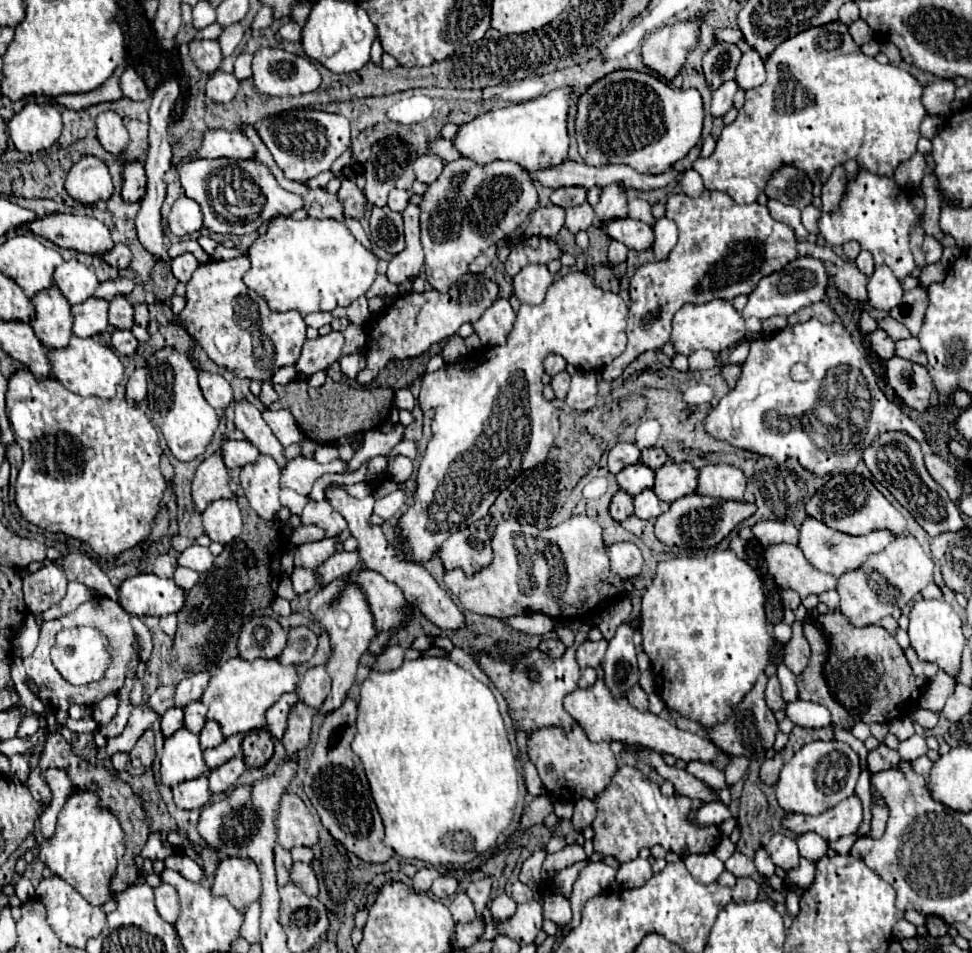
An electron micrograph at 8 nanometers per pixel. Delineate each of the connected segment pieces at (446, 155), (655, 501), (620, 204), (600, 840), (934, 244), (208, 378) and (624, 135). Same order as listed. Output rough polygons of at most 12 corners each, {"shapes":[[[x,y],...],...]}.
{"shapes":[[[442,137],[431,142],[429,149],[445,162],[461,156],[452,142]],[[652,489],[634,497],[634,515],[654,519],[670,505],[660,501]],[[606,185],[598,205],[596,221],[628,215],[626,189]],[[636,767],[596,797],[594,849],[620,863],[662,845],[712,853],[718,827],[694,827],[688,797],[662,797]],[[924,235],[922,251],[926,263],[942,257],[942,245],[934,237]],[[198,371],[204,399],[218,411],[232,401],[230,383],[210,371]],[[614,71],[578,101],[584,163],[664,173],[700,141],[696,89]]]}

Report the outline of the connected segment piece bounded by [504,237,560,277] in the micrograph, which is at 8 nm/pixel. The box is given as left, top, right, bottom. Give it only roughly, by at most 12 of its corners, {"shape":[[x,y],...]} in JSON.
{"shape":[[550,239],[514,241],[506,273],[514,277],[530,263],[550,263],[560,249]]}

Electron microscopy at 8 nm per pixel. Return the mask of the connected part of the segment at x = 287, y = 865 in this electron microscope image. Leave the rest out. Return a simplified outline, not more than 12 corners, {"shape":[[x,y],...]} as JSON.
{"shape":[[276,843],[278,885],[290,883],[292,857],[282,845]]}

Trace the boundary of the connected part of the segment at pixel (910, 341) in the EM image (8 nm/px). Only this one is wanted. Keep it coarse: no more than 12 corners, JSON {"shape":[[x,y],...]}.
{"shape":[[916,337],[896,341],[896,355],[926,365]]}

